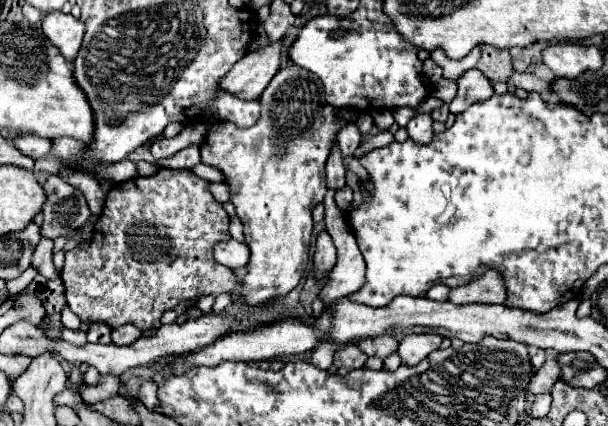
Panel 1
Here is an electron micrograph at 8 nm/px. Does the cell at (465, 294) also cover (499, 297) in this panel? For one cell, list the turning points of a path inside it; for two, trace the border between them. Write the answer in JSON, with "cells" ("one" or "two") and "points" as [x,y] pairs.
{"cells":"one","points":[[480,298]]}

